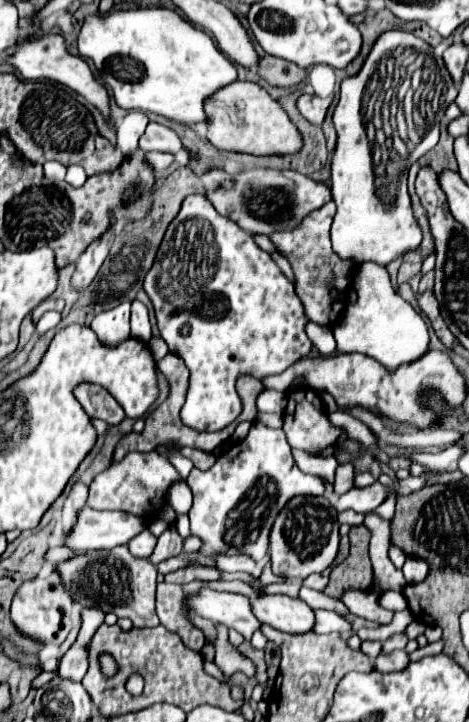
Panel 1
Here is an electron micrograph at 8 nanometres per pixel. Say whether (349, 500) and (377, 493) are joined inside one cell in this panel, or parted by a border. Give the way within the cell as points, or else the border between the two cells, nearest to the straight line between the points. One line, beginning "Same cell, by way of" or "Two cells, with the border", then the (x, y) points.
Same cell, by way of (363, 502)

